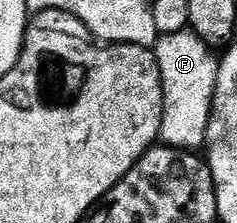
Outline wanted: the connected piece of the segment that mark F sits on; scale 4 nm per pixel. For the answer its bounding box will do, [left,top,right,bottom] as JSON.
[154,30,219,151]

